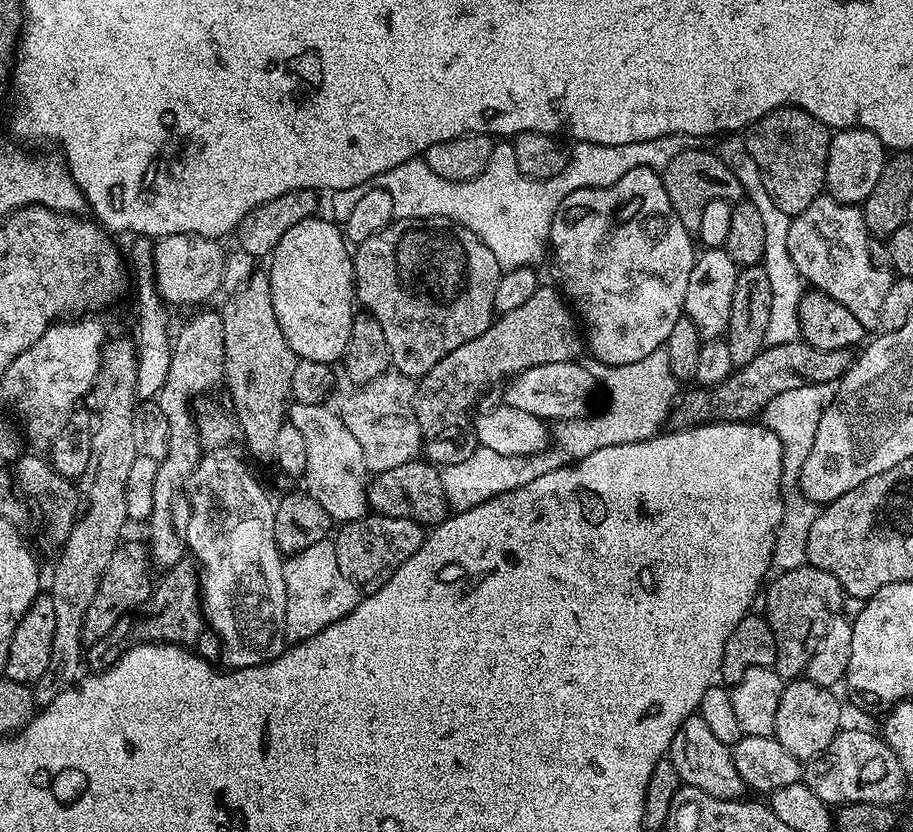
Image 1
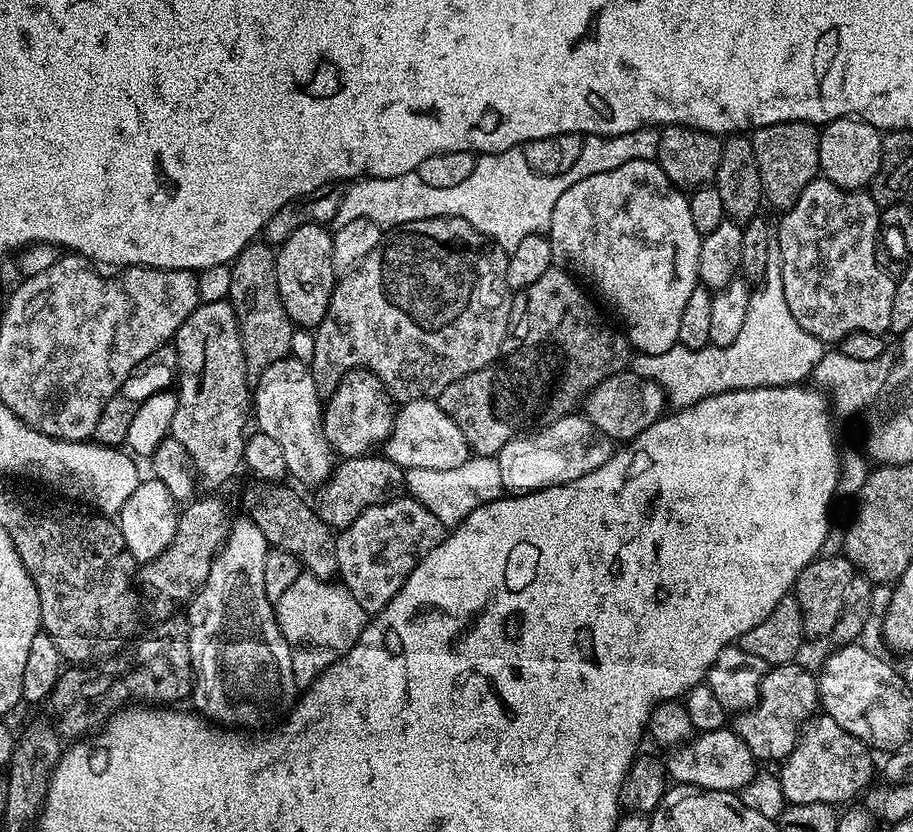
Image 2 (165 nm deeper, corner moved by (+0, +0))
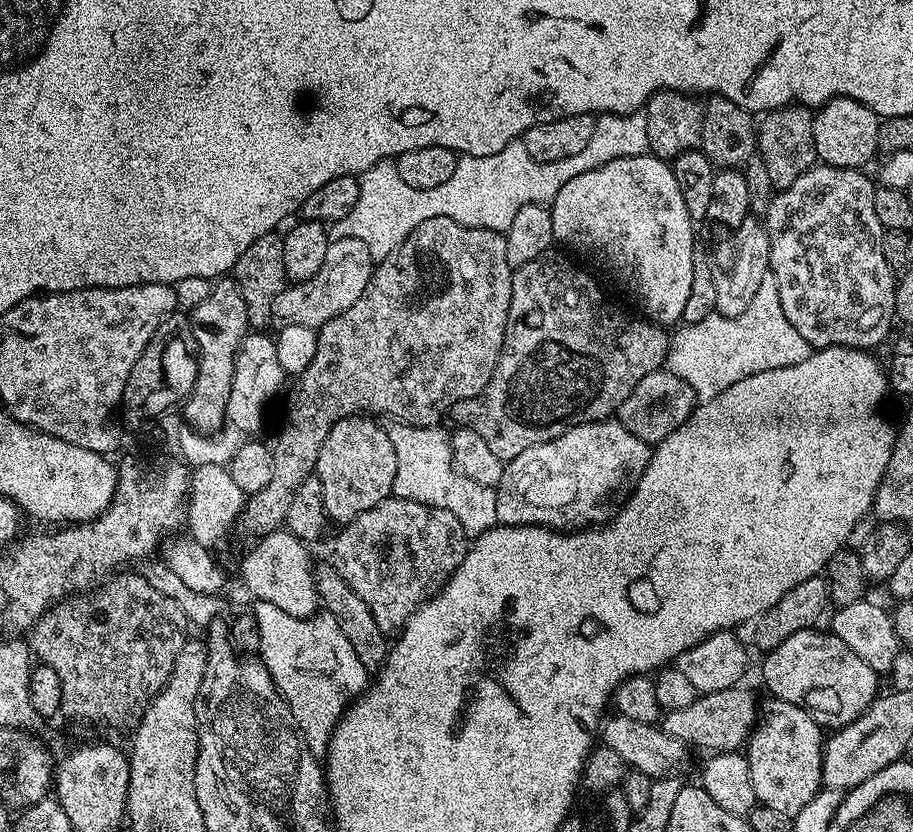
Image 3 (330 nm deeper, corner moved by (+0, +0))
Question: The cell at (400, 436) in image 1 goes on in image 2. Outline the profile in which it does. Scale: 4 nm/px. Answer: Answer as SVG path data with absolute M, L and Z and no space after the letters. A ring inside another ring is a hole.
M435 399L410 400L399 405L394 416L392 432L382 445L385 460L394 462L401 470L454 470L470 458L470 449L458 422L450 412L443 412Z

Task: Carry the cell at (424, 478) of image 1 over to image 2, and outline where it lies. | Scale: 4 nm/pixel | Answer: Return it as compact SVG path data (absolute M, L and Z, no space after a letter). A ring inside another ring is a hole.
M383 455L354 456L337 463L332 475L315 489L314 511L329 528L342 530L350 526L350 522L354 522L354 518L358 518L358 514L366 508L383 504L386 494L395 493L399 484L401 487L402 470L394 462L385 460Z

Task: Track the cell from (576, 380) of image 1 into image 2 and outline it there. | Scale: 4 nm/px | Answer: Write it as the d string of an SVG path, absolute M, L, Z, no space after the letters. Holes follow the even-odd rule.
M625 370L606 378L591 394L584 399L583 415L589 422L602 430L614 442L627 442L642 434L666 412L664 391L652 380L646 379L636 370Z

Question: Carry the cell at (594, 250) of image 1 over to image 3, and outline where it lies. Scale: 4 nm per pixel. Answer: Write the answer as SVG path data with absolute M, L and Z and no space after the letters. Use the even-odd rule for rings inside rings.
M649 154L606 162L606 166L586 170L586 174L578 174L578 178L570 178L570 182L558 190L550 207L557 245L569 244L593 256L606 271L613 272L617 282L640 303L639 311L652 323L676 326L683 321L698 244L692 233L694 222L686 210L686 202L682 202L682 190L678 190L678 178L674 178L669 161Z

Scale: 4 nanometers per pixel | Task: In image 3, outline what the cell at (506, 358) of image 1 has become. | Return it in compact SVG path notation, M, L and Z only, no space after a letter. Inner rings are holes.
M552 255L539 256L513 271L504 349L494 374L482 394L460 400L450 413L459 427L474 430L505 462L518 458L530 446L558 438L574 426L615 417L638 382L646 374L661 371L668 358L670 336L661 325L623 312L604 297L599 282L586 269L571 264L564 256Z

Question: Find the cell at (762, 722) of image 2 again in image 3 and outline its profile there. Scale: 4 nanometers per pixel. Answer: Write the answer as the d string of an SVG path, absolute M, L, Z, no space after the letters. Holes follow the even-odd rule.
M744 686L706 692L697 698L692 705L685 709L665 711L662 716L662 729L668 735L676 736L682 741L696 743L700 748L709 748L709 753L717 752L740 752L747 745L749 736L752 735L758 723L758 704L756 708L756 696L747 692Z

